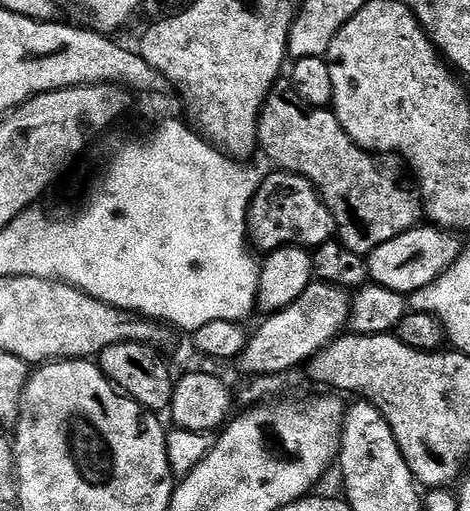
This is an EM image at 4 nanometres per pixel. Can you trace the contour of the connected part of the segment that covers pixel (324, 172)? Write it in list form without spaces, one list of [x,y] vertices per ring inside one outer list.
[[[275,85],[268,90],[262,110],[259,112],[258,146],[275,162],[274,166],[281,171],[292,171],[295,175],[305,177],[319,192],[323,204],[335,219],[338,238],[343,246],[353,249],[353,253],[364,257],[371,254],[377,245],[385,245],[385,241],[393,241],[401,233],[411,231],[420,226],[421,203],[416,192],[402,187],[391,176],[391,171],[383,163],[378,163],[372,152],[359,147],[345,133],[341,121],[337,121],[334,110],[327,107],[310,107],[290,85]]]

